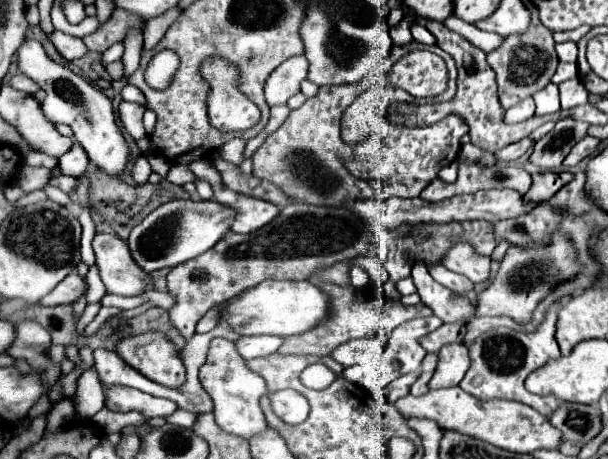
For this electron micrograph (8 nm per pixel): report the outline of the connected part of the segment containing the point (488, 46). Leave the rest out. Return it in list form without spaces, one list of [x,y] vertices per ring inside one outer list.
[[[448,17],[448,21],[444,21],[444,25],[448,25],[452,31],[460,33],[460,35],[466,37],[472,45],[480,47],[480,49],[486,51],[486,53],[498,49],[498,47],[502,45],[502,41],[504,41],[502,35],[498,35],[498,33],[490,33],[490,31],[482,31],[482,29],[478,29],[476,25],[466,23],[466,21],[458,19],[458,17]]]

